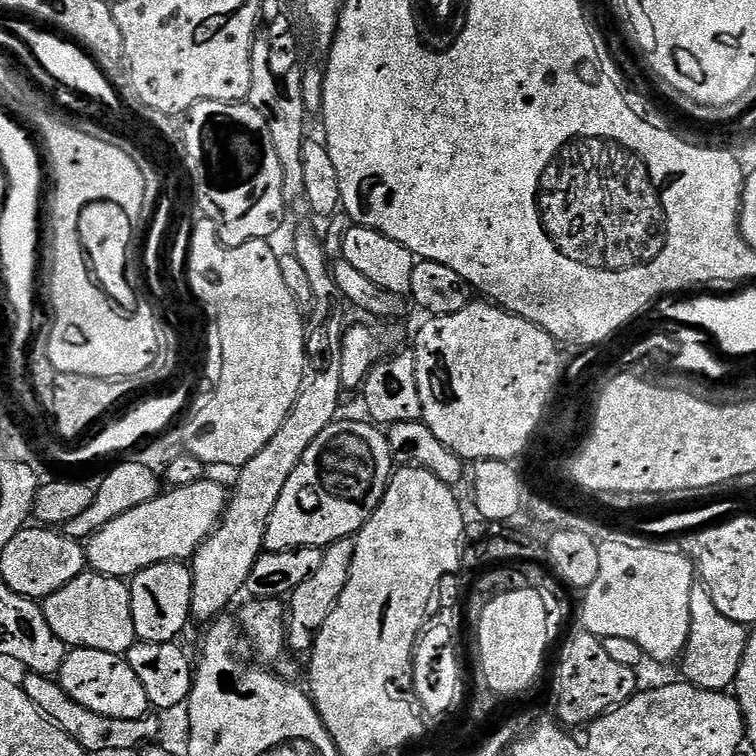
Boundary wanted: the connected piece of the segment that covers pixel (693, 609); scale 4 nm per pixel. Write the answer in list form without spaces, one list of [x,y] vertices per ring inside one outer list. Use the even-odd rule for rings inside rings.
[[[693,583],[690,590],[690,634],[682,657],[683,679],[702,690],[722,692],[731,689],[742,666],[749,635],[745,625],[730,622],[730,618],[726,618],[726,614],[714,606],[714,598],[710,598],[704,584]]]

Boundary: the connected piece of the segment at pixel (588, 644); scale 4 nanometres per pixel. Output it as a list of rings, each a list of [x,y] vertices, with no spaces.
[[[577,630],[560,648],[556,673],[552,676],[551,703],[559,711],[559,718],[569,729],[587,726],[600,716],[624,704],[636,695],[637,669],[622,666],[610,658],[603,639],[583,630]]]

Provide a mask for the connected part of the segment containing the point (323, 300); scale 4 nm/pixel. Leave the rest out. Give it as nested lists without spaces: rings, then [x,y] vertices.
[[[308,220],[297,222],[296,229],[292,232],[292,248],[290,248],[291,255],[296,256],[298,263],[306,269],[306,274],[310,278],[310,286],[314,286],[314,298],[310,309],[312,317],[309,315],[306,320],[306,335],[304,337],[306,363],[300,393],[286,418],[286,422],[282,422],[282,426],[278,426],[278,434],[274,434],[274,438],[270,438],[270,442],[266,446],[262,446],[262,450],[258,450],[258,454],[254,454],[254,458],[250,458],[250,462],[246,462],[239,469],[238,475],[240,477],[236,480],[236,489],[234,487],[231,489],[228,508],[220,519],[220,524],[190,561],[192,570],[191,619],[193,621],[211,622],[217,619],[227,609],[224,607],[239,592],[243,593],[247,589],[250,570],[254,570],[254,562],[258,562],[258,558],[264,552],[266,526],[270,522],[270,514],[274,514],[274,506],[278,506],[278,494],[282,494],[286,482],[290,482],[290,474],[294,474],[294,470],[302,462],[302,454],[306,454],[306,450],[310,450],[310,442],[314,442],[314,438],[318,438],[318,434],[322,434],[322,430],[326,430],[326,426],[330,426],[338,419],[339,412],[336,411],[340,408],[340,395],[345,391],[342,386],[342,342],[346,331],[346,323],[344,324],[346,301],[342,290],[336,285],[336,279],[332,277],[330,259],[328,260],[327,254],[324,253],[324,244],[320,241],[315,226],[311,224],[313,221]]]

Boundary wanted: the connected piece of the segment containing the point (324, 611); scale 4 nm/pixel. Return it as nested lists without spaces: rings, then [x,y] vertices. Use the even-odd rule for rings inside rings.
[[[350,536],[328,545],[324,549],[318,570],[314,570],[314,574],[310,574],[310,578],[306,578],[306,582],[302,582],[302,586],[298,586],[292,595],[287,597],[286,644],[291,651],[293,648],[296,652],[311,653],[326,618],[330,618],[338,598],[342,598],[346,582],[350,582],[355,549],[356,541]]]

